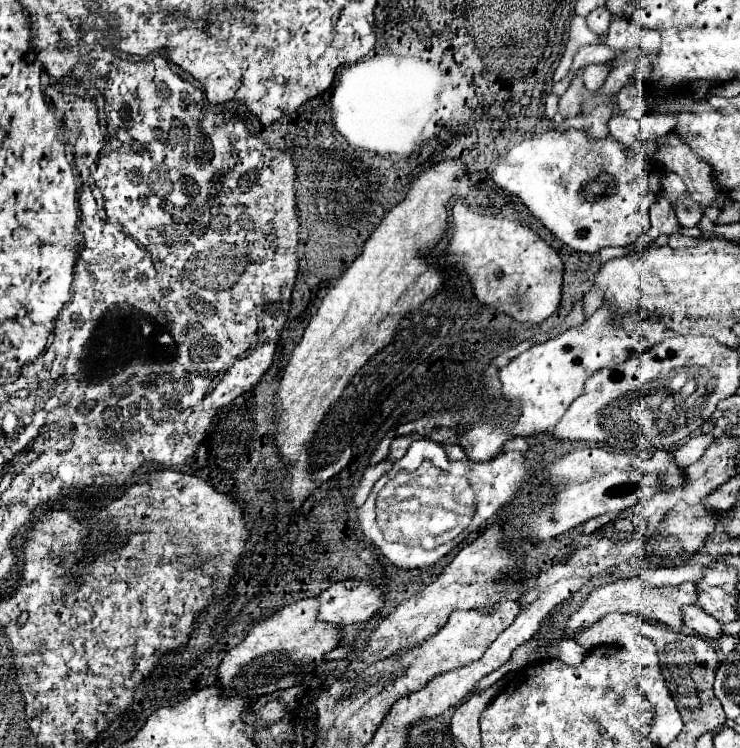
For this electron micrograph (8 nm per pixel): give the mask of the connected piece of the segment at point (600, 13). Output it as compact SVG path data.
M598 7L586 17L586 21L588 21L588 25L590 25L590 29L594 33L606 35L606 31L610 27L610 21L612 21L612 15L610 15L610 11L606 7Z

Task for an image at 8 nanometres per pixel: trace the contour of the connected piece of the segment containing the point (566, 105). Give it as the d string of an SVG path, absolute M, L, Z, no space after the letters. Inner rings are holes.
M580 67L580 69L576 69L572 73L572 83L570 83L568 91L560 97L558 113L562 117L574 117L574 115L578 115L580 105L582 105L586 93L588 93L586 87L584 87L584 83L582 83L582 71L584 71L584 67Z

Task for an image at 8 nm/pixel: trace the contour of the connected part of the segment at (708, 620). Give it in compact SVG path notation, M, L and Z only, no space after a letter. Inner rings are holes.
M694 605L682 607L682 619L684 619L684 625L690 627L692 631L696 631L700 637L722 635L722 625L712 615L702 611L700 607L694 607Z

